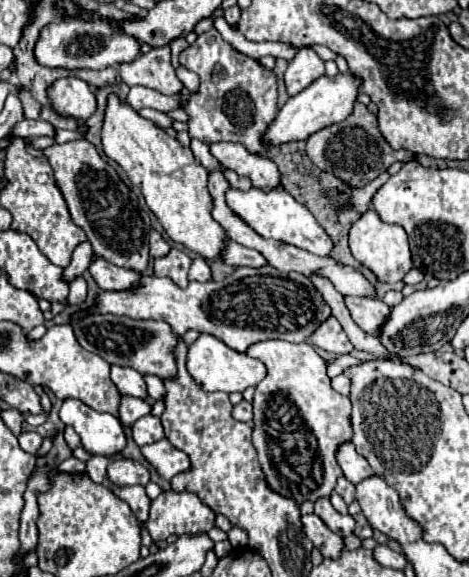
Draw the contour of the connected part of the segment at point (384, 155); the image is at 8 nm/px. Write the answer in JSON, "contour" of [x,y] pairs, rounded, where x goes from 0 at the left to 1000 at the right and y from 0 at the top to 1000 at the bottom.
{"contour":[[[768,177],[755,180],[755,194],[721,215],[708,215],[657,239],[652,253],[657,274],[695,298],[708,298],[716,308],[738,315],[751,326],[772,326],[785,315],[793,315],[806,302],[827,295],[832,284],[840,281],[870,281],[883,274],[878,263],[870,260],[836,260],[832,250],[819,243],[819,236],[806,225],[802,201],[785,194],[785,187]]]}

